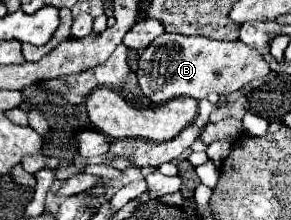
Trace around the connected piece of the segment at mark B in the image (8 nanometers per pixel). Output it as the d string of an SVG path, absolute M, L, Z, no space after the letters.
M161 34L157 36L137 60L137 80L143 96L153 104L163 104L177 96L191 96L195 100L207 98L211 92L219 96L229 96L241 90L249 82L263 78L271 72L269 64L257 54L257 50L245 46L243 42L219 42L203 36L181 36L181 34Z

